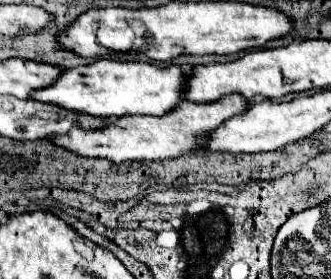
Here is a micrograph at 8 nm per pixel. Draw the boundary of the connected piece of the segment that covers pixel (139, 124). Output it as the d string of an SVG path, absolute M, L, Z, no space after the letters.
M239 94L225 96L213 104L195 104L195 102L181 100L165 116L135 114L135 116L109 118L109 124L103 128L85 130L81 126L73 126L69 134L61 134L59 138L47 138L47 140L79 156L105 158L115 164L121 164L127 160L165 160L165 158L177 158L181 154L193 152L193 146L197 148L201 144L197 142L197 138L205 138L209 130L215 130L225 120L245 112L245 108L247 108L247 102Z

